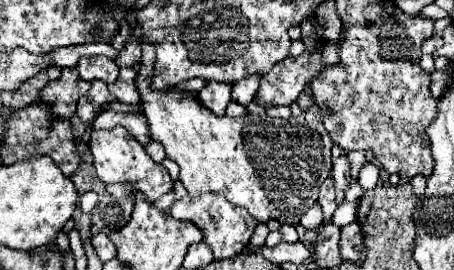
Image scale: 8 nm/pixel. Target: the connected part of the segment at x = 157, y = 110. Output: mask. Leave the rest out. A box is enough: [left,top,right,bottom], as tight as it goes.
[138,44,332,226]

